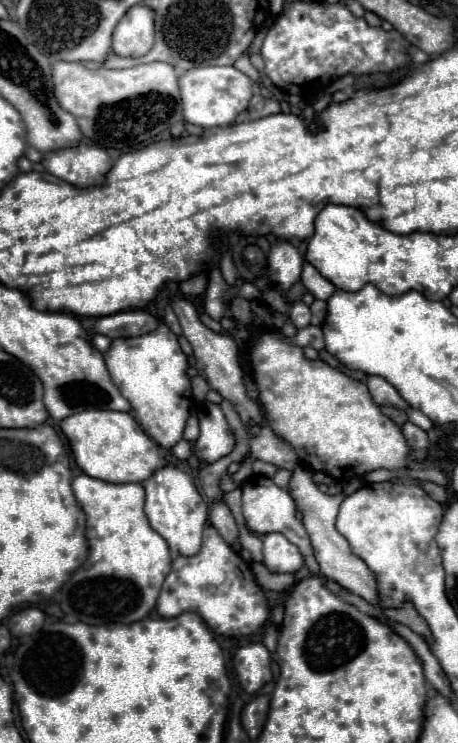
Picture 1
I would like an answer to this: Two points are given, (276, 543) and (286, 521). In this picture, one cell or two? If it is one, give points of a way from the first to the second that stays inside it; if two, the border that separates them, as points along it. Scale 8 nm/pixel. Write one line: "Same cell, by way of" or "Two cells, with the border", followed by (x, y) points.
Two cells, with the border (263, 538), (266, 534), (274, 532), (283, 534), (292, 544), (295, 544), (300, 549), (302, 556), (305, 558), (305, 564)

